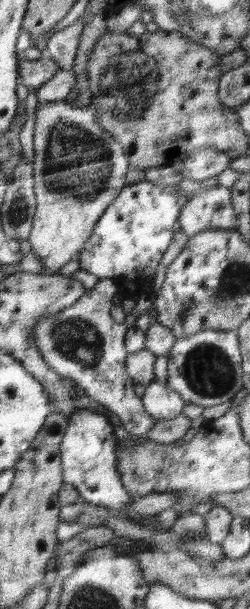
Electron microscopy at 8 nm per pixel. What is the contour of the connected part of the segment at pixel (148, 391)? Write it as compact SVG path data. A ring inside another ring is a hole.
M156 381L146 385L141 397L143 408L158 420L172 419L182 414L184 401L178 392Z

